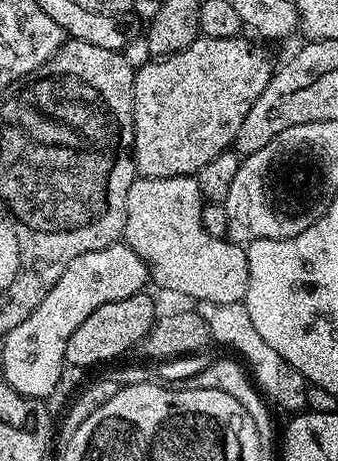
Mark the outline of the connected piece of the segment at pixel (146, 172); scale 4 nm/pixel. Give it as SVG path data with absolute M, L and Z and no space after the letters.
M244 35L231 38L211 38L210 36L198 38L195 42L191 42L191 46L187 46L187 50L179 50L170 56L150 59L148 61L150 64L136 69L133 78L133 161L137 163L138 177L193 176L200 168L207 166L211 158L215 158L232 145L239 132L239 126L243 126L243 118L247 118L247 110L251 110L251 106L255 106L255 98L259 98L263 90L267 90L267 82L273 77L275 71L275 63L273 64L272 58L260 48L262 45L252 44L251 41L245 39Z

